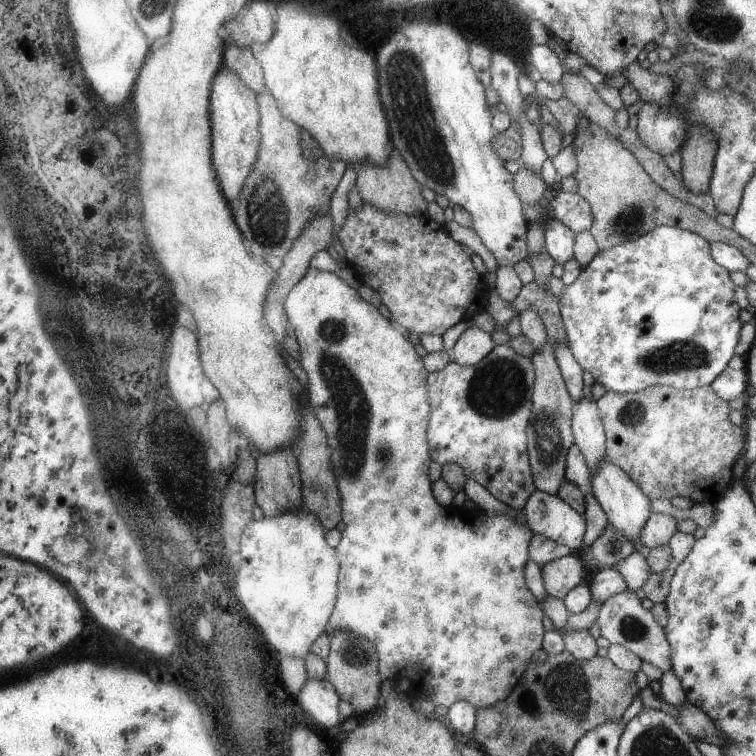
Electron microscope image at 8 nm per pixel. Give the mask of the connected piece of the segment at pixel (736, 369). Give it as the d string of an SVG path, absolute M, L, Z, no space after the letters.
M737 355L711 386L719 398L727 402L744 395L749 386L747 364Z

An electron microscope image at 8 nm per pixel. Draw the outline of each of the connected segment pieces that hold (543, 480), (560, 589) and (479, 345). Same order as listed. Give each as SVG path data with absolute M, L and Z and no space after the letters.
M548 340L532 356L535 370L534 390L531 397L530 421L526 428L529 464L535 488L557 495L565 481L565 461L568 450L574 445L571 421L576 404L568 395L553 350L553 340Z
M575 553L543 565L541 567L541 572L545 590L551 598L563 600L576 586L583 584L587 574L586 570L587 567L582 563L580 554Z
M472 326L472 328L468 328L468 330L464 330L460 334L460 338L456 340L454 346L447 353L451 362L458 362L460 366L474 366L474 364L486 358L494 350L495 346L496 344L493 342L490 333L484 332L484 330L477 326Z

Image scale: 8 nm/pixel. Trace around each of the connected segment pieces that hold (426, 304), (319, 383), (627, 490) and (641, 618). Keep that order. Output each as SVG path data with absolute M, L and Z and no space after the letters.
M362 202L356 209L348 208L346 216L348 218L342 222L342 228L336 236L345 250L346 266L359 276L364 285L380 294L382 303L390 310L393 320L400 322L408 332L442 337L448 328L487 310L486 284L472 266L470 256L458 242L452 240L444 230L440 230L442 225L430 220L429 216L424 216L422 228L422 215L388 214L386 210L380 210L370 202Z
M309 267L305 276L288 292L284 308L288 322L294 328L294 336L300 345L300 364L308 376L308 398L312 408L326 432L328 444L332 448L332 464L336 474L336 484L342 498L342 521L346 525L342 538L335 548L339 554L341 569L338 581L338 604L327 624L326 633L348 630L352 634L360 634L360 638L372 642L379 652L379 670L383 680L393 678L400 686L412 692L416 708L420 702L429 700L435 706L452 706L455 702L466 700L477 709L494 707L504 701L519 685L520 678L534 660L534 655L542 649L542 618L544 612L538 606L533 592L524 584L524 572L531 561L531 539L535 536L525 522L519 521L510 513L491 513L475 510L469 513L455 506L444 507L435 496L432 496L434 484L428 478L430 453L427 442L427 428L430 418L430 401L426 378L428 369L424 368L420 356L416 354L414 344L390 322L386 320L376 306L366 304L356 289L334 272Z
M603 459L599 470L591 476L591 490L598 504L607 517L607 522L614 526L624 537L632 540L633 550L646 554L648 551L638 542L640 534L651 519L652 502L642 488L634 482L627 472L610 459Z
M629 589L602 603L597 619L600 635L608 640L611 645L622 646L642 662L648 662L652 666L656 666L663 674L668 673L671 670L670 644L662 626L654 620L654 616L642 606L642 603L636 592Z

